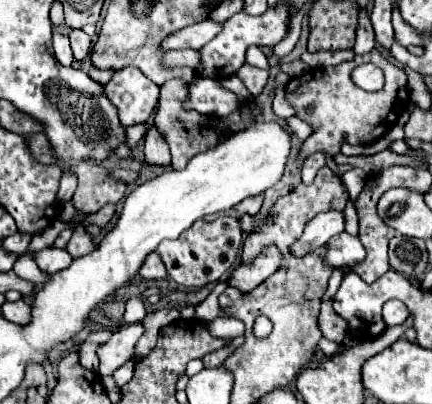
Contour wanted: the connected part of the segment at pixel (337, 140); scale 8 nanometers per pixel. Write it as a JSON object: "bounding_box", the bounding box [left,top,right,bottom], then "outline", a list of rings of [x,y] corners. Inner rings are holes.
{"bounding_box":[286,49,408,161],"outline":[[[372,49],[366,55],[356,55],[352,61],[344,61],[334,67],[324,67],[324,69],[310,69],[298,77],[292,77],[286,85],[286,101],[296,109],[296,117],[306,121],[314,133],[302,143],[298,161],[304,161],[316,151],[326,151],[326,153],[340,153],[340,147],[344,143],[348,145],[358,145],[358,143],[372,143],[380,137],[380,125],[384,129],[390,129],[400,111],[404,111],[404,101],[408,95],[408,77],[404,69],[392,65],[378,49]],[[362,63],[374,63],[384,71],[386,85],[380,91],[368,93],[360,87],[354,85],[352,81],[352,71],[354,67]],[[300,91],[300,93],[294,93]],[[312,105],[312,113],[306,113],[306,107]]]}

